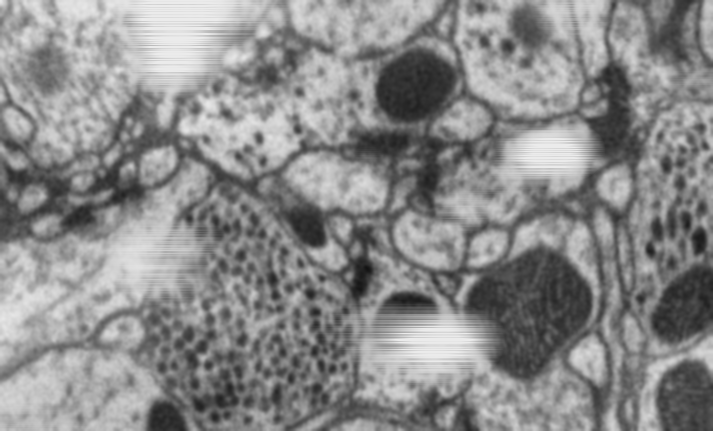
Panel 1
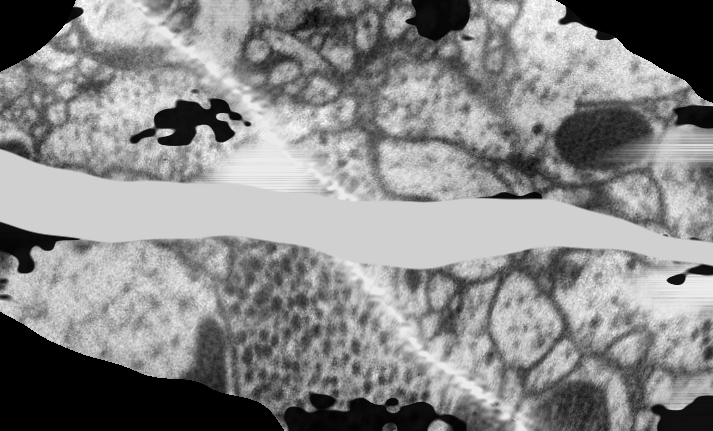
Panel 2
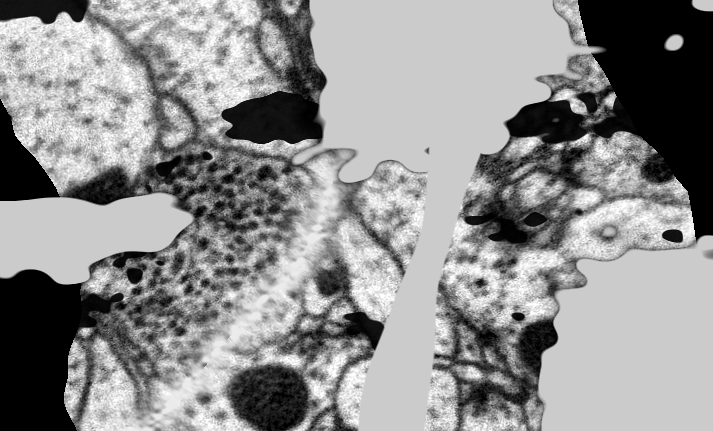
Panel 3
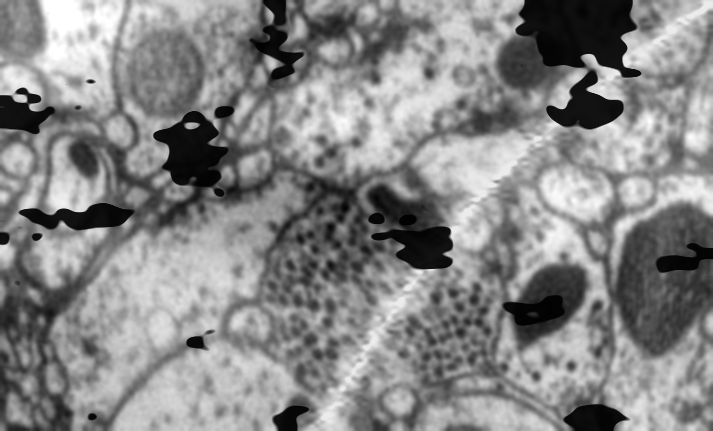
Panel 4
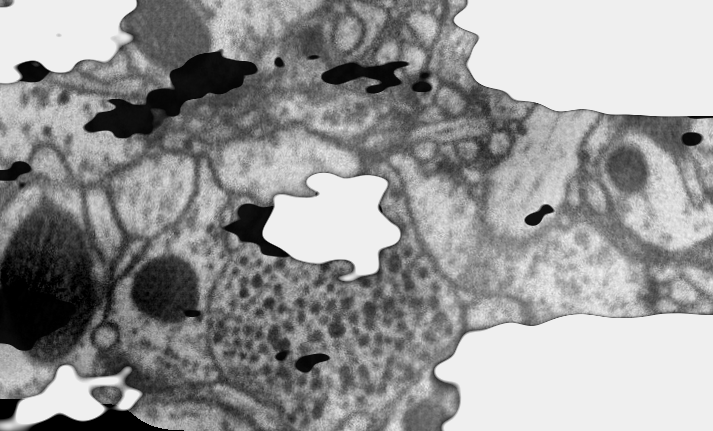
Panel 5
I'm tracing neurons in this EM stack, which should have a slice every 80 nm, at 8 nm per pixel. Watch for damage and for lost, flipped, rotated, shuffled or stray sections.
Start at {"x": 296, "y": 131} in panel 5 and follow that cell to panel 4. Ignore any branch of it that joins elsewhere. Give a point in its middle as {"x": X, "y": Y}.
{"x": 449, "y": 163}

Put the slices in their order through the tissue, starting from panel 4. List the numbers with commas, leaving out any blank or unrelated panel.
4, 1, 3, 2, 5

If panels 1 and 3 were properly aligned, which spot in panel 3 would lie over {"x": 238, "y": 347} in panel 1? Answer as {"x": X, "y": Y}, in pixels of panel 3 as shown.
{"x": 196, "y": 242}

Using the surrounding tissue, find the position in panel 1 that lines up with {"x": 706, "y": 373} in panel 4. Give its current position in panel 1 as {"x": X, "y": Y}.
{"x": 578, "y": 407}

